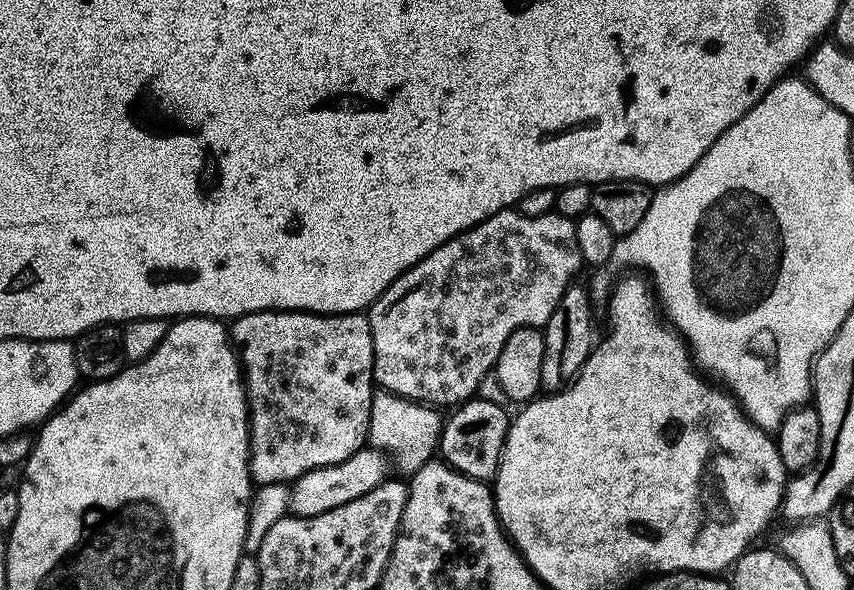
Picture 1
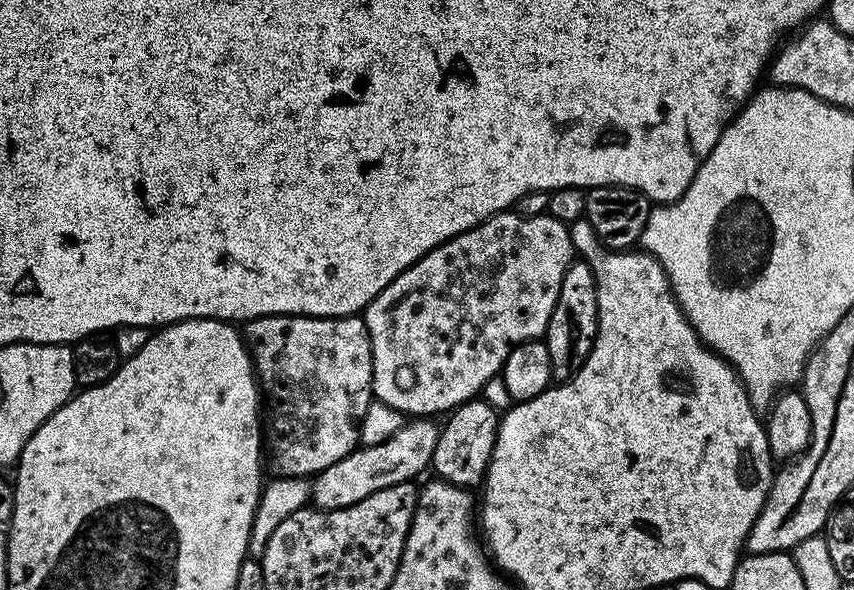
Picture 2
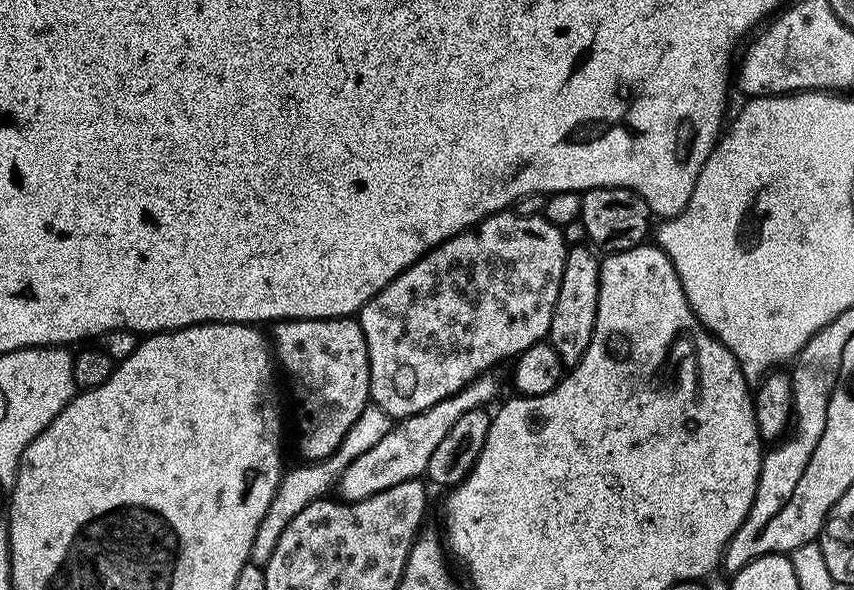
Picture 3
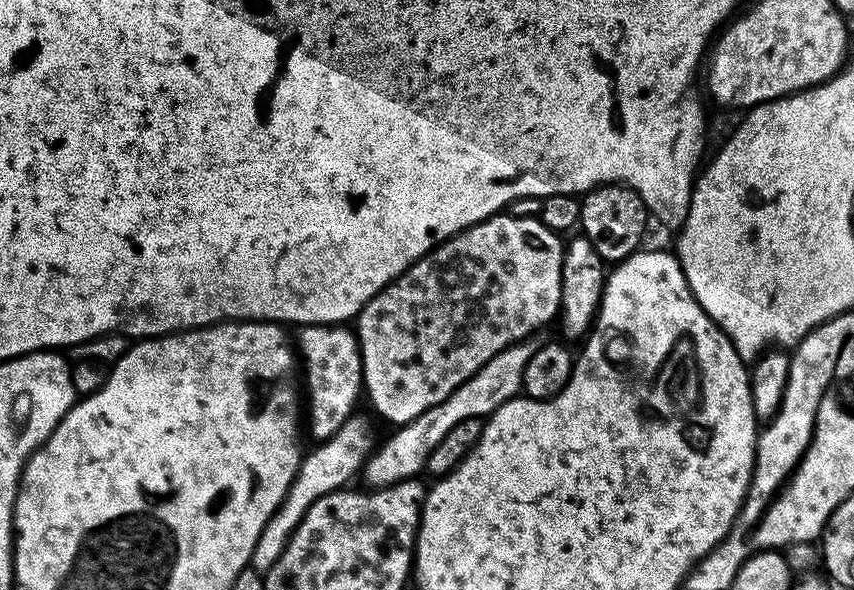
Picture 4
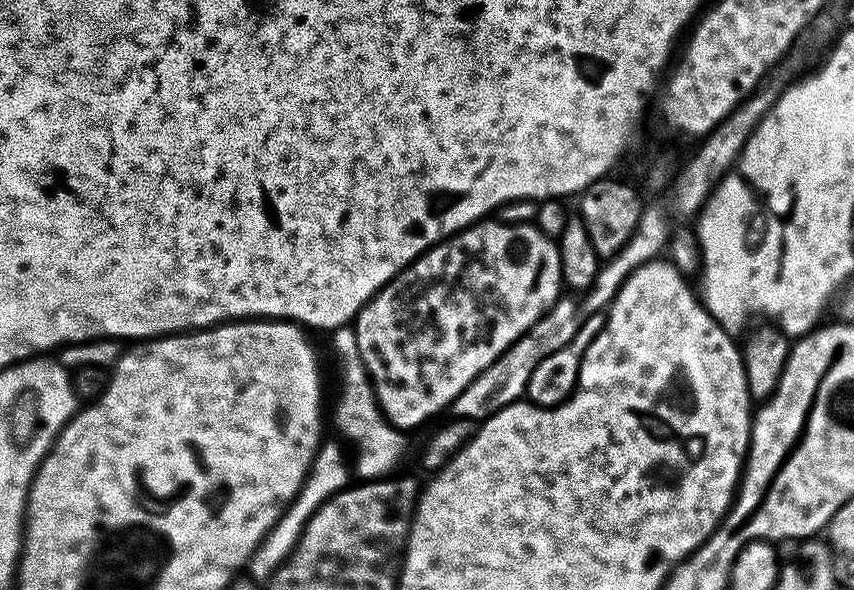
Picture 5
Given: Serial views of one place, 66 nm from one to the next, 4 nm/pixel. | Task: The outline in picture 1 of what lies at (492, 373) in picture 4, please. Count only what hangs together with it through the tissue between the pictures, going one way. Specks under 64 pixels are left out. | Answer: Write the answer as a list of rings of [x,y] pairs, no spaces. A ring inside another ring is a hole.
[[[365,446],[350,458],[346,458],[346,462],[322,466],[302,474],[291,485],[288,494],[288,507],[291,515],[326,514],[326,510],[334,510],[334,506],[346,506],[346,502],[354,502],[354,498],[362,498],[362,494],[370,494],[374,486],[389,479],[388,464],[390,468],[389,457],[380,449]]]

